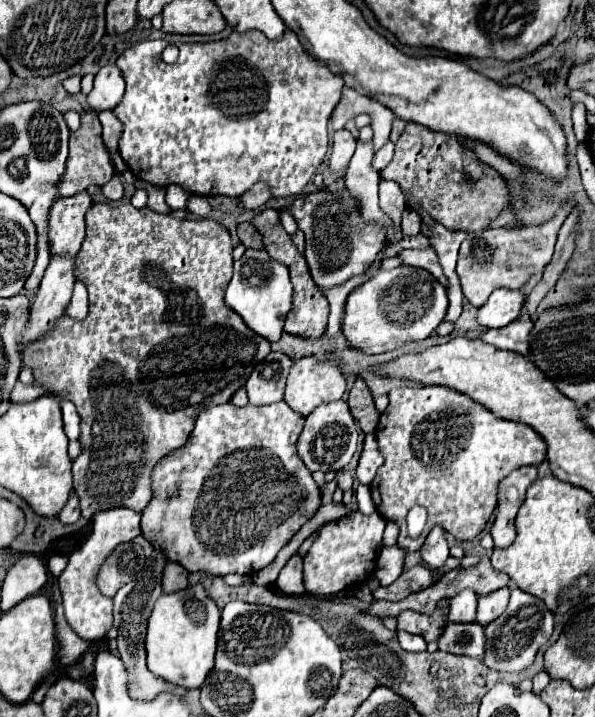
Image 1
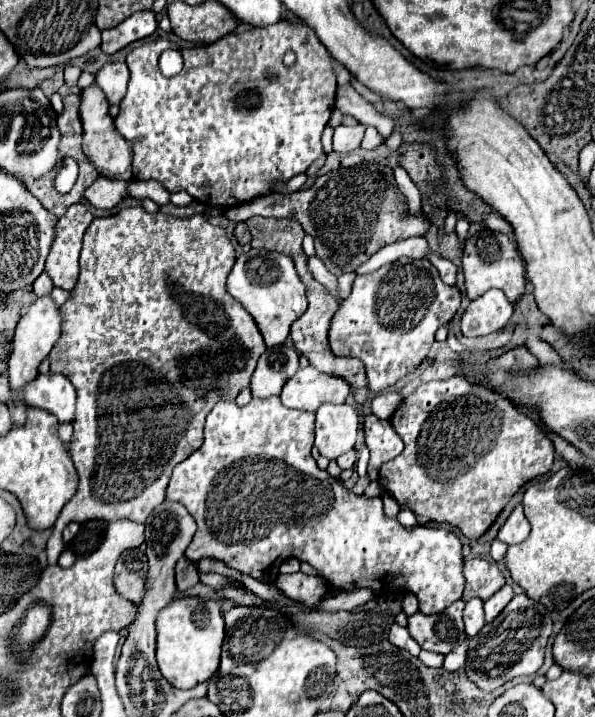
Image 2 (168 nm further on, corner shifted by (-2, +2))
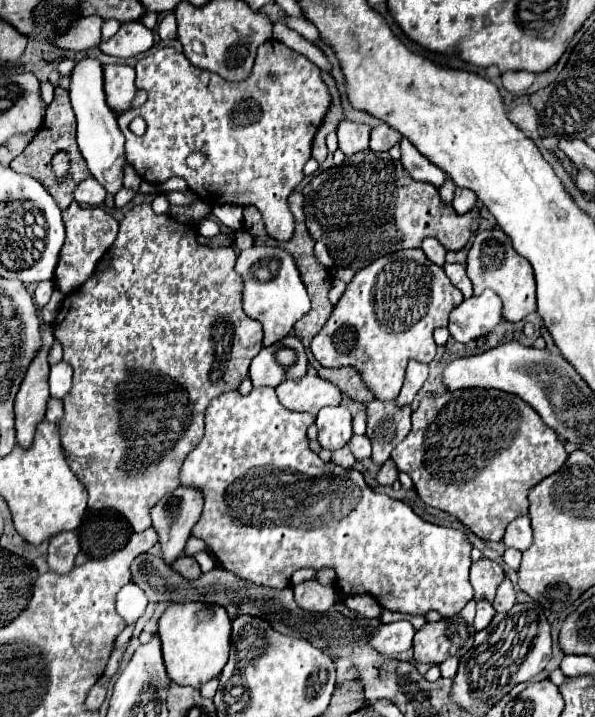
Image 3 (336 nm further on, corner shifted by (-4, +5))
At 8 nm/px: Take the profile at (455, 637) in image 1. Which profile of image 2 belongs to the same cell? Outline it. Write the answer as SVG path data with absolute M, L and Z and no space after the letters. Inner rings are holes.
M469 636L467 640L463 640L459 646L455 646L455 648L445 656L445 662L443 662L443 668L445 668L445 670L453 672L453 670L459 670L459 668L465 666L465 662L467 662L467 650L469 650L469 640L471 640L471 636Z

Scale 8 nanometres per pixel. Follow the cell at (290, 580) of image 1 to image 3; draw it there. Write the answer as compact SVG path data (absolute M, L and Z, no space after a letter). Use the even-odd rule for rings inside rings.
M305 581L293 587L295 601L305 611L329 611L335 605L335 589L317 581Z

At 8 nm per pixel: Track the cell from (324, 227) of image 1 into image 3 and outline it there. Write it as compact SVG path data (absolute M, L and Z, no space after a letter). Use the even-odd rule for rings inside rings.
M369 149L345 157L345 161L339 167L331 167L315 175L303 187L303 195L307 227L311 237L321 239L327 245L327 251L335 259L337 267L353 267L355 271L369 265L381 255L421 247L421 241L425 237L435 237L445 249L461 251L465 243L471 239L471 235L479 229L479 215L475 209L471 209L465 215L455 213L451 205L441 201L439 189L435 185L411 179L411 175L403 169L401 161L391 159L389 153L373 153Z

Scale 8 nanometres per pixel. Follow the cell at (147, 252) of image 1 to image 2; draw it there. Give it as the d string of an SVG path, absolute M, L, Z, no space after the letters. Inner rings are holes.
M129 206L113 216L95 218L91 222L91 226L87 228L85 238L83 238L81 258L79 258L81 272L79 272L79 280L75 286L75 296L71 300L67 300L65 306L61 306L61 316L63 316L61 338L49 354L51 372L67 376L77 390L77 412L75 412L75 420L73 420L75 432L73 432L73 440L69 444L69 454L71 454L75 468L77 468L79 488L77 488L75 496L65 504L65 508L61 510L61 514L55 522L53 536L49 538L47 548L45 548L47 566L57 564L59 554L63 552L63 540L61 540L63 528L73 520L87 522L87 520L115 520L119 516L129 516L137 522L145 522L147 516L153 512L153 508L165 500L165 488L167 488L169 476L171 476L171 470L203 444L205 416L211 412L211 408L219 400L235 400L237 394L245 386L249 386L251 376L255 372L255 364L257 364L261 352L265 352L265 342L263 342L261 332L257 330L255 320L225 290L225 280L227 280L233 264L235 264L235 248L227 236L227 230L221 226L209 224L203 214L195 214L191 218L175 218L175 216L161 214L161 212L155 212L155 214L145 212L141 206Z

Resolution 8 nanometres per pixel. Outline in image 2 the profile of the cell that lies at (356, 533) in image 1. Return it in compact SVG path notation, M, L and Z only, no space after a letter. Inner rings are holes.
M279 396L273 398L253 398L247 406L237 406L235 402L217 402L215 408L207 414L207 424L205 424L205 440L201 444L199 450L195 450L187 460L179 462L173 468L169 486L167 486L167 494L165 500L171 502L179 502L183 504L189 514L195 518L197 522L197 534L193 538L193 542L189 544L185 558L191 562L199 562L201 558L213 558L213 560L221 560L227 566L257 578L261 582L273 584L273 580L279 574L279 566L285 558L295 556L301 562L309 562L319 574L321 578L335 590L359 590L359 588L373 588L379 594L387 594L387 592L413 592L419 600L419 610L423 614L435 614L435 612L443 612L453 600L459 600L463 594L463 576L461 576L461 568L463 568L463 556L461 556L461 542L459 538L445 530L445 528L425 528L425 526L417 526L415 530L407 530L403 528L397 520L387 520L385 512L383 512L383 502L381 498L365 498L365 496L355 496L349 494L345 490L345 486L331 478L327 472L319 470L313 456L311 456L311 444L313 444L313 430L315 430L315 414L311 412L303 412L303 410L289 410L281 404Z

